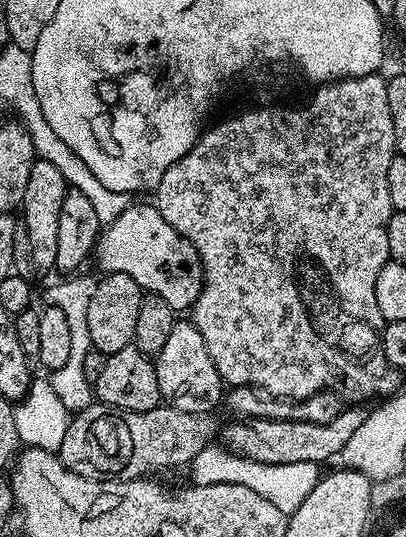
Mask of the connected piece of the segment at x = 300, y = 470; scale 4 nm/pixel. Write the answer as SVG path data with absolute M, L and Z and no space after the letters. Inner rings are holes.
M218 445L206 447L188 465L188 472L192 478L193 486L200 485L220 485L221 483L235 483L244 485L252 489L255 493L260 493L260 497L268 497L280 513L289 517L293 511L300 509L304 502L304 497L316 489L320 478L319 464L312 461L296 461L292 465L264 465L260 461L245 459L239 455L234 455L228 450Z

